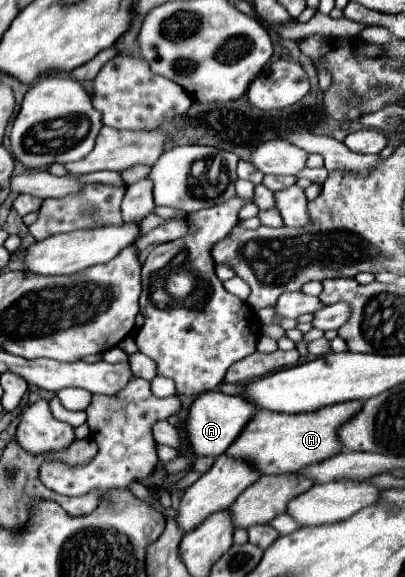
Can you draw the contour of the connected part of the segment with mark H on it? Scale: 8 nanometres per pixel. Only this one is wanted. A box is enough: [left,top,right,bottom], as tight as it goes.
[228,400,362,474]

